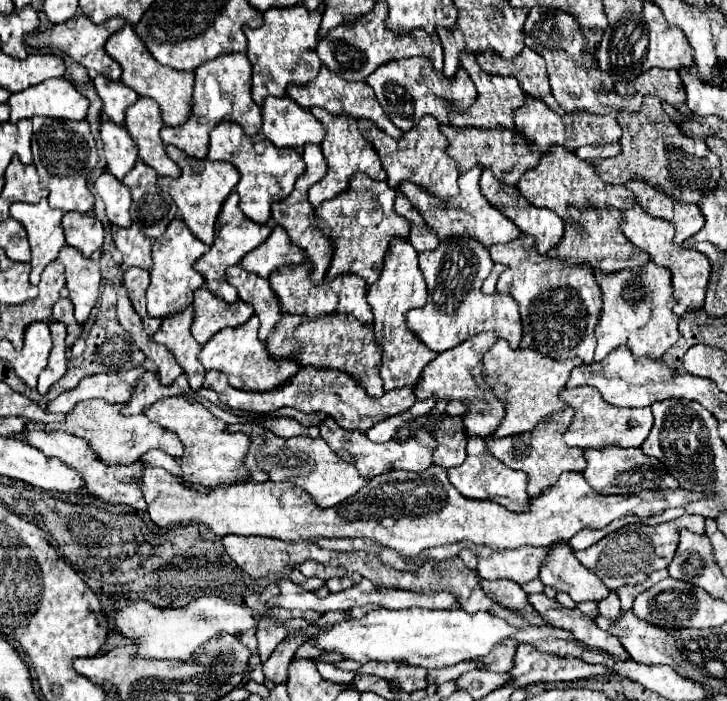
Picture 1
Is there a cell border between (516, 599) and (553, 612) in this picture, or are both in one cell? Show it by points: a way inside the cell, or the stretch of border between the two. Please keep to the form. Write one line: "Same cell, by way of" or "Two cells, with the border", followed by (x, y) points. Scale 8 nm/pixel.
Two cells, with the border (529, 594), (528, 599), (533, 605), (533, 608), (535, 608), (537, 612), (540, 612), (541, 616), (543, 616), (545, 624)

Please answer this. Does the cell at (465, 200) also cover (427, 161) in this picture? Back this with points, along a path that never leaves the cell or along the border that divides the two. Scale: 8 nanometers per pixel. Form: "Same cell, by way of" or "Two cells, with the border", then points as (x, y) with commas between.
Two cells, with the border (398, 191), (400, 183), (411, 181), (420, 187), (425, 187), (428, 193), (435, 195), (437, 198), (451, 199), (459, 193), (457, 180), (460, 173)

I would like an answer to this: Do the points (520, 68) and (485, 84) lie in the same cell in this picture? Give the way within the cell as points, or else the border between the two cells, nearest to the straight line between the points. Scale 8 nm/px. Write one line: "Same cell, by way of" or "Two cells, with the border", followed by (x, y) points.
Two cells, with the border (475, 54), (478, 65), (486, 73), (505, 76), (513, 75), (519, 81), (520, 87), (524, 90), (525, 94)

